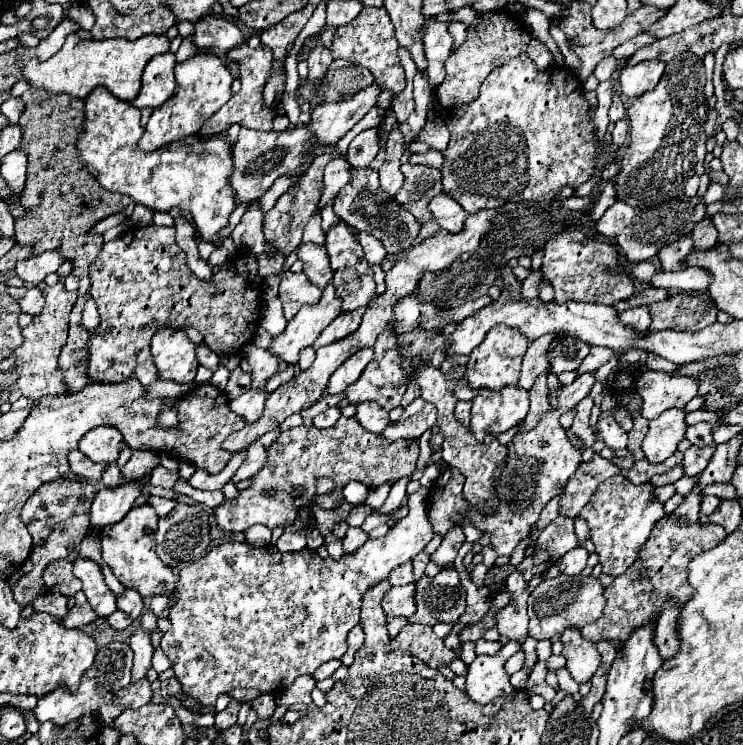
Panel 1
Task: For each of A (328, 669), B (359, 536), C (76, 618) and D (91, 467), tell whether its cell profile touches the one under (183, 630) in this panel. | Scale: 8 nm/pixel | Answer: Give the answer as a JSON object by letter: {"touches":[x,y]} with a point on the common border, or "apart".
{"A":{"touches":[323,663]},"B":{"touches":[356,549]},"C":"apart","D":"apart"}

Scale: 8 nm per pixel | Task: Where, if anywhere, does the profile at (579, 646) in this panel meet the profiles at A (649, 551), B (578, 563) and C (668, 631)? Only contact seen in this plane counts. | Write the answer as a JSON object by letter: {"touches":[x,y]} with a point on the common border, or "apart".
{"A":{"touches":[585,638]},"B":"apart","C":"apart"}

